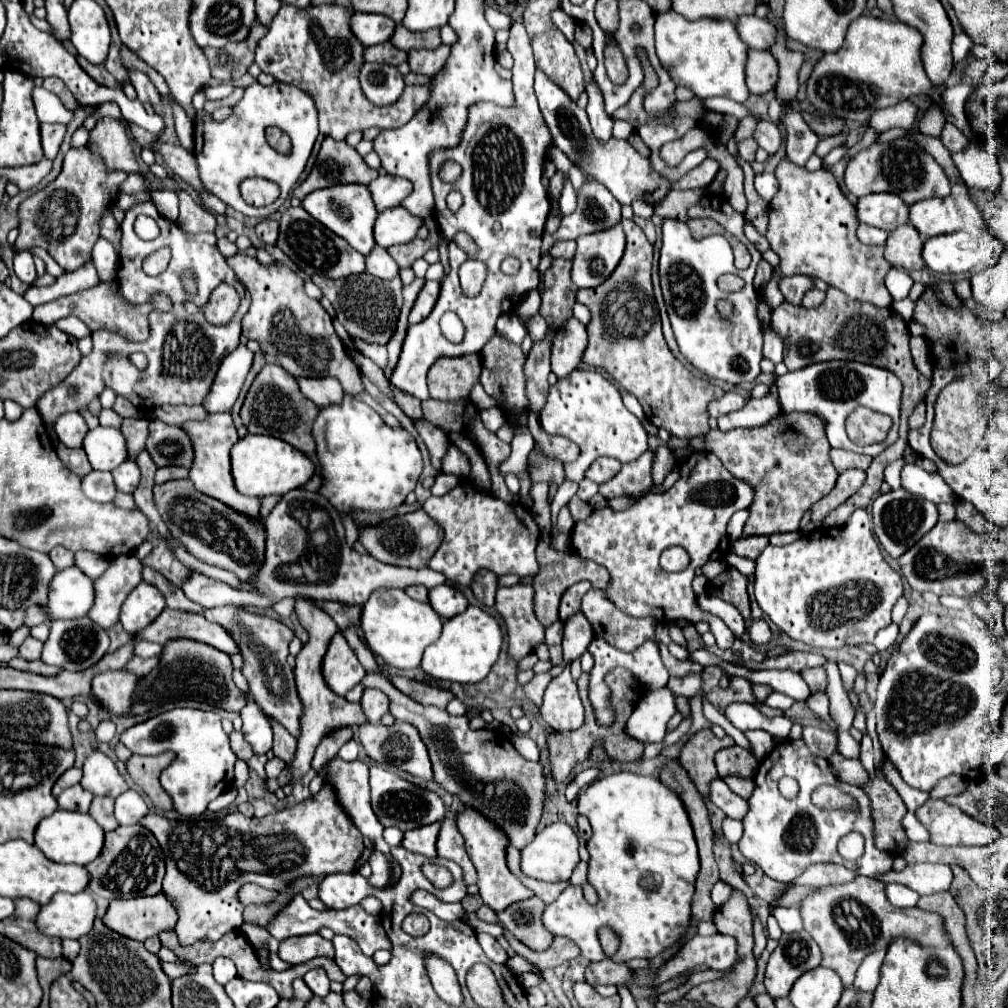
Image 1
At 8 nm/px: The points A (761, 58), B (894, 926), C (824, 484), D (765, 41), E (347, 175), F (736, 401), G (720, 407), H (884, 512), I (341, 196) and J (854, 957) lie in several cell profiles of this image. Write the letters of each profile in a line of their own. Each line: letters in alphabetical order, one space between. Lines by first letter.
A
B J
C
D
E
F G
H
I

